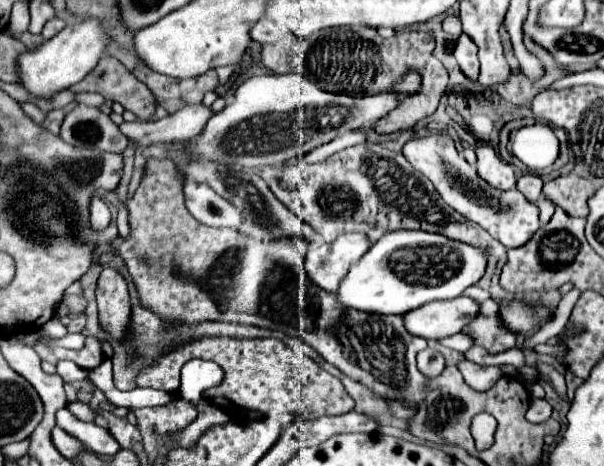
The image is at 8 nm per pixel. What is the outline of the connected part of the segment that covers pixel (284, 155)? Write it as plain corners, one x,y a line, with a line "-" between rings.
416,70
406,72
396,84
390,86
390,90
384,90
374,96
364,98
350,98
344,94
330,94
314,86
310,80
302,78
302,74
266,74
266,76
254,76
248,78
234,94
234,102
228,104
222,112
214,114
204,132
190,140
188,154
194,160
216,160
220,164
240,164
240,166
278,166
286,164
294,158
300,158
308,154
310,150
334,140
340,130
358,130
358,128
370,128
378,122
378,118
384,118
390,110
398,108
400,102
412,94
418,94
420,90
420,74

